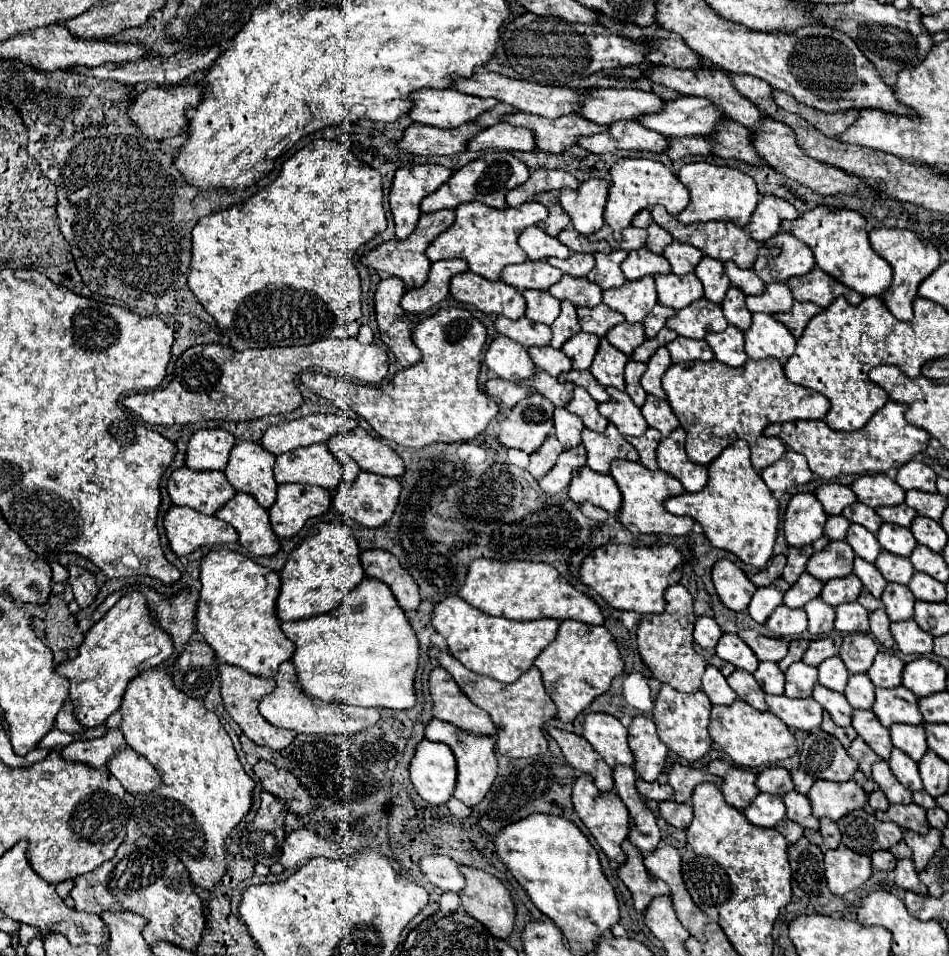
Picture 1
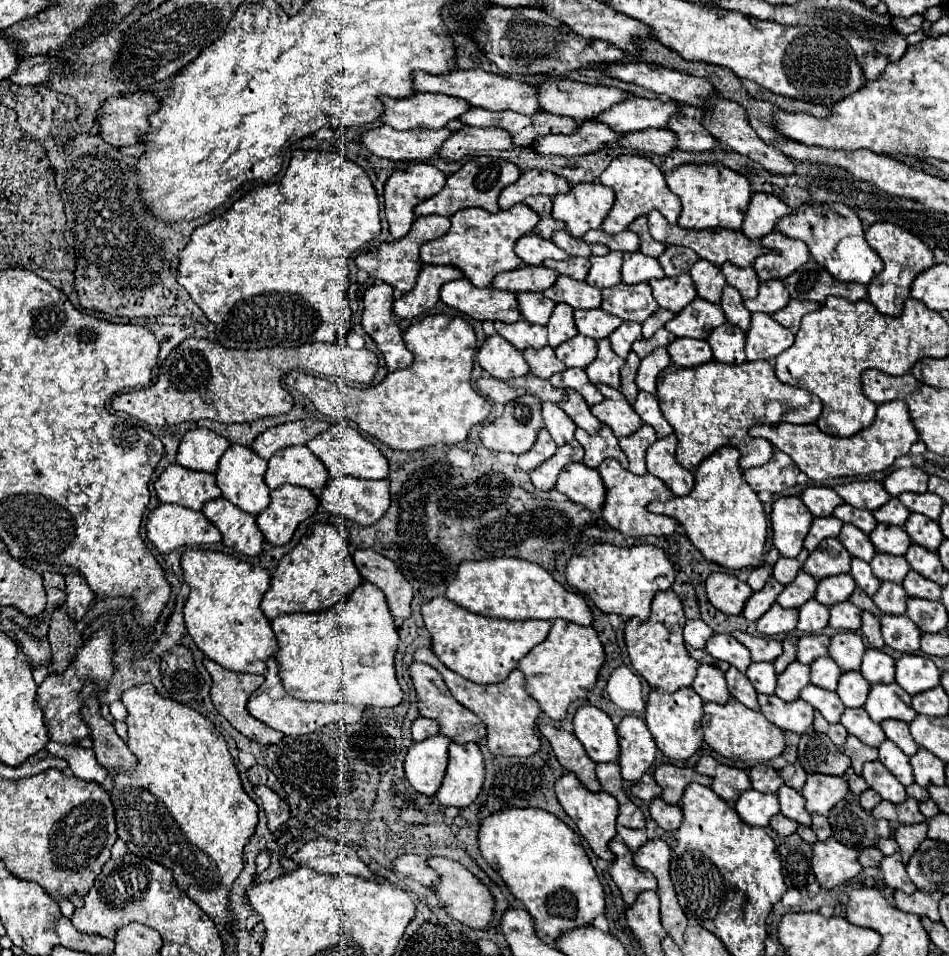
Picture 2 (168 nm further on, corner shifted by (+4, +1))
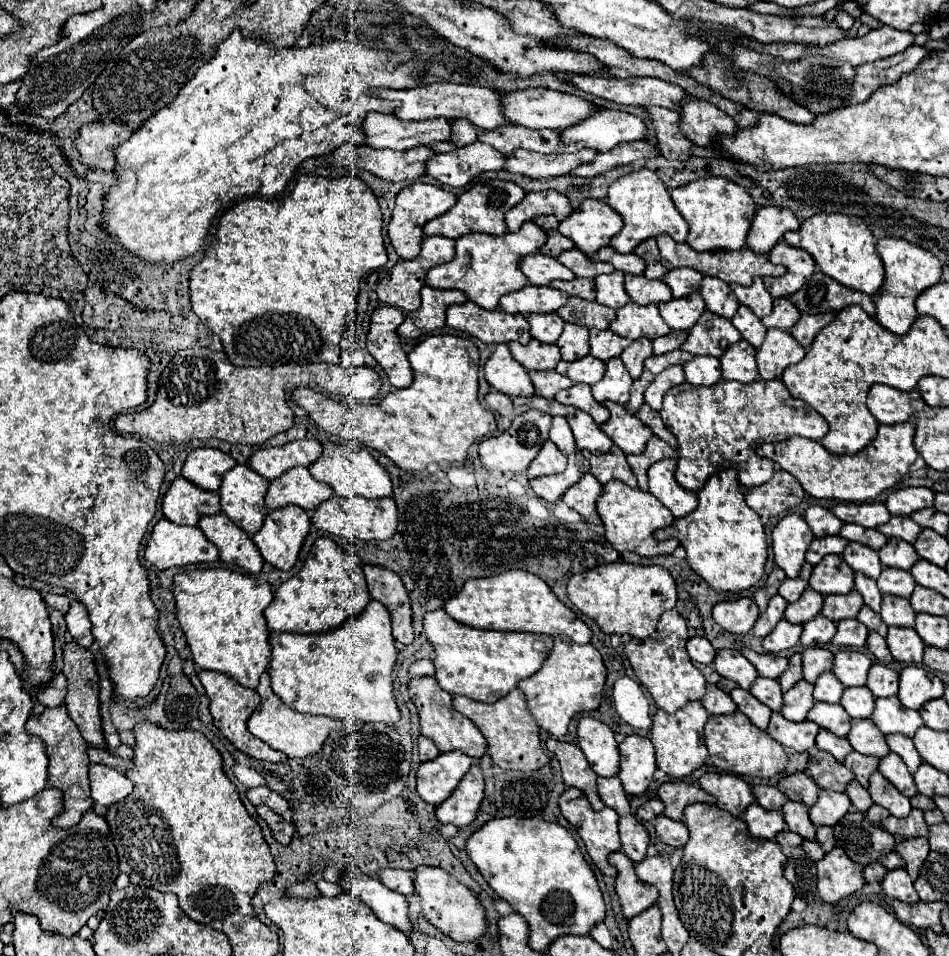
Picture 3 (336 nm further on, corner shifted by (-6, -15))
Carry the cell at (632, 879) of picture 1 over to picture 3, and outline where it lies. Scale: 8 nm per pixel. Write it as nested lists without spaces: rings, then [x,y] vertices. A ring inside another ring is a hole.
[[[615,852],[609,856],[609,862],[619,870],[615,880],[615,892],[619,896],[623,916],[631,920],[633,916],[641,914],[643,910],[651,908],[659,900],[659,892],[655,886],[645,884],[635,874],[635,864],[623,854]]]

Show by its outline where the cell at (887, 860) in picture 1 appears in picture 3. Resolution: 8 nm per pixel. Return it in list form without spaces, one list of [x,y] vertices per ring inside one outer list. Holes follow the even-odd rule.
[[[873,862],[873,864],[865,866],[865,870],[863,870],[863,876],[867,882],[881,882],[885,878],[885,874],[887,874],[887,868],[879,862]]]

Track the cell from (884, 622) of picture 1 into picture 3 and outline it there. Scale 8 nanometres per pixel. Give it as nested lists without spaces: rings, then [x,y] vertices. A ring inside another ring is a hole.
[[[869,632],[867,648],[869,648],[871,654],[873,654],[879,662],[883,662],[883,664],[889,664],[889,662],[893,660],[893,656],[891,656],[891,652],[889,652],[889,648],[887,648],[885,638],[881,638],[877,632]]]

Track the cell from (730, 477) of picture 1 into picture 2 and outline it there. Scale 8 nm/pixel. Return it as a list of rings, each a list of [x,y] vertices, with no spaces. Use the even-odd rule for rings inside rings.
[[[733,446],[719,448],[697,466],[695,488],[687,496],[671,498],[667,502],[653,502],[647,510],[675,518],[707,562],[715,562],[727,570],[757,568],[761,564],[767,538],[767,520],[763,504],[743,480],[739,450]]]

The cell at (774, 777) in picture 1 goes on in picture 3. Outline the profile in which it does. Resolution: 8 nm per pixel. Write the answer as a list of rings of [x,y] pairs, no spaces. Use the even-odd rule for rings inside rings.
[[[759,784],[759,786],[753,786],[753,794],[757,802],[767,810],[781,810],[783,804],[787,802],[787,796],[777,786]]]

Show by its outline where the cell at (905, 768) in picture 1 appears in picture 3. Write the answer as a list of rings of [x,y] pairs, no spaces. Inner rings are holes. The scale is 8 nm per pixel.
[[[893,752],[889,756],[885,756],[879,764],[879,772],[905,796],[915,796],[917,794],[917,786],[913,782],[913,776],[909,774],[907,766],[903,764],[901,756],[895,756]]]

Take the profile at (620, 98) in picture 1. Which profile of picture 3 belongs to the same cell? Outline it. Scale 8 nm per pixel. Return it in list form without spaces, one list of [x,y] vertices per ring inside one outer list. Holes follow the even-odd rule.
[[[527,88],[519,92],[509,92],[501,94],[503,102],[507,104],[507,114],[511,124],[527,126],[527,128],[551,128],[551,130],[565,130],[571,128],[585,118],[593,116],[599,108],[585,98],[579,98],[575,94],[565,94],[557,90],[545,90],[545,88]]]

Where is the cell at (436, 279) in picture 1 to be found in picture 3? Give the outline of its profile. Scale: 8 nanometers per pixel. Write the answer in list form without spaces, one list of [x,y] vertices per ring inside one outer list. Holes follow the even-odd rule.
[[[423,286],[421,290],[421,308],[411,312],[407,322],[397,328],[401,338],[423,338],[425,332],[433,332],[445,326],[445,310],[451,304],[463,304],[467,296],[461,290],[439,290]]]

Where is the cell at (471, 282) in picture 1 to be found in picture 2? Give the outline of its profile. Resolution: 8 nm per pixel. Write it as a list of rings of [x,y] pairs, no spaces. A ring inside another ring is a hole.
[[[467,278],[451,280],[441,288],[441,300],[457,308],[475,320],[501,320],[501,322],[517,322],[521,318],[517,296],[513,292],[503,292],[497,288],[473,288]]]

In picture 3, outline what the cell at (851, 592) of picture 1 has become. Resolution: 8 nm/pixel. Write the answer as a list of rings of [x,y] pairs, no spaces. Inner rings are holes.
[[[851,590],[849,594],[829,594],[825,596],[823,604],[823,616],[839,622],[845,618],[855,618],[863,606],[863,596],[857,590]]]

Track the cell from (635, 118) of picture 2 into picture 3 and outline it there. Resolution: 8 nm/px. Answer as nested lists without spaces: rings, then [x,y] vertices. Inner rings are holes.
[[[601,108],[595,116],[575,124],[575,128],[565,128],[561,132],[558,153],[577,152],[585,146],[599,152],[607,152],[621,142],[635,142],[647,138],[647,126],[639,116]]]

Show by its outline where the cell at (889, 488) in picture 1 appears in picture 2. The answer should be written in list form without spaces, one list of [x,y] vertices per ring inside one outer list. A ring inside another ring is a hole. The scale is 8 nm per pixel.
[[[853,480],[847,484],[835,486],[835,492],[843,498],[843,502],[865,508],[865,510],[877,510],[881,504],[885,504],[891,496],[885,492],[885,488],[875,480]]]

